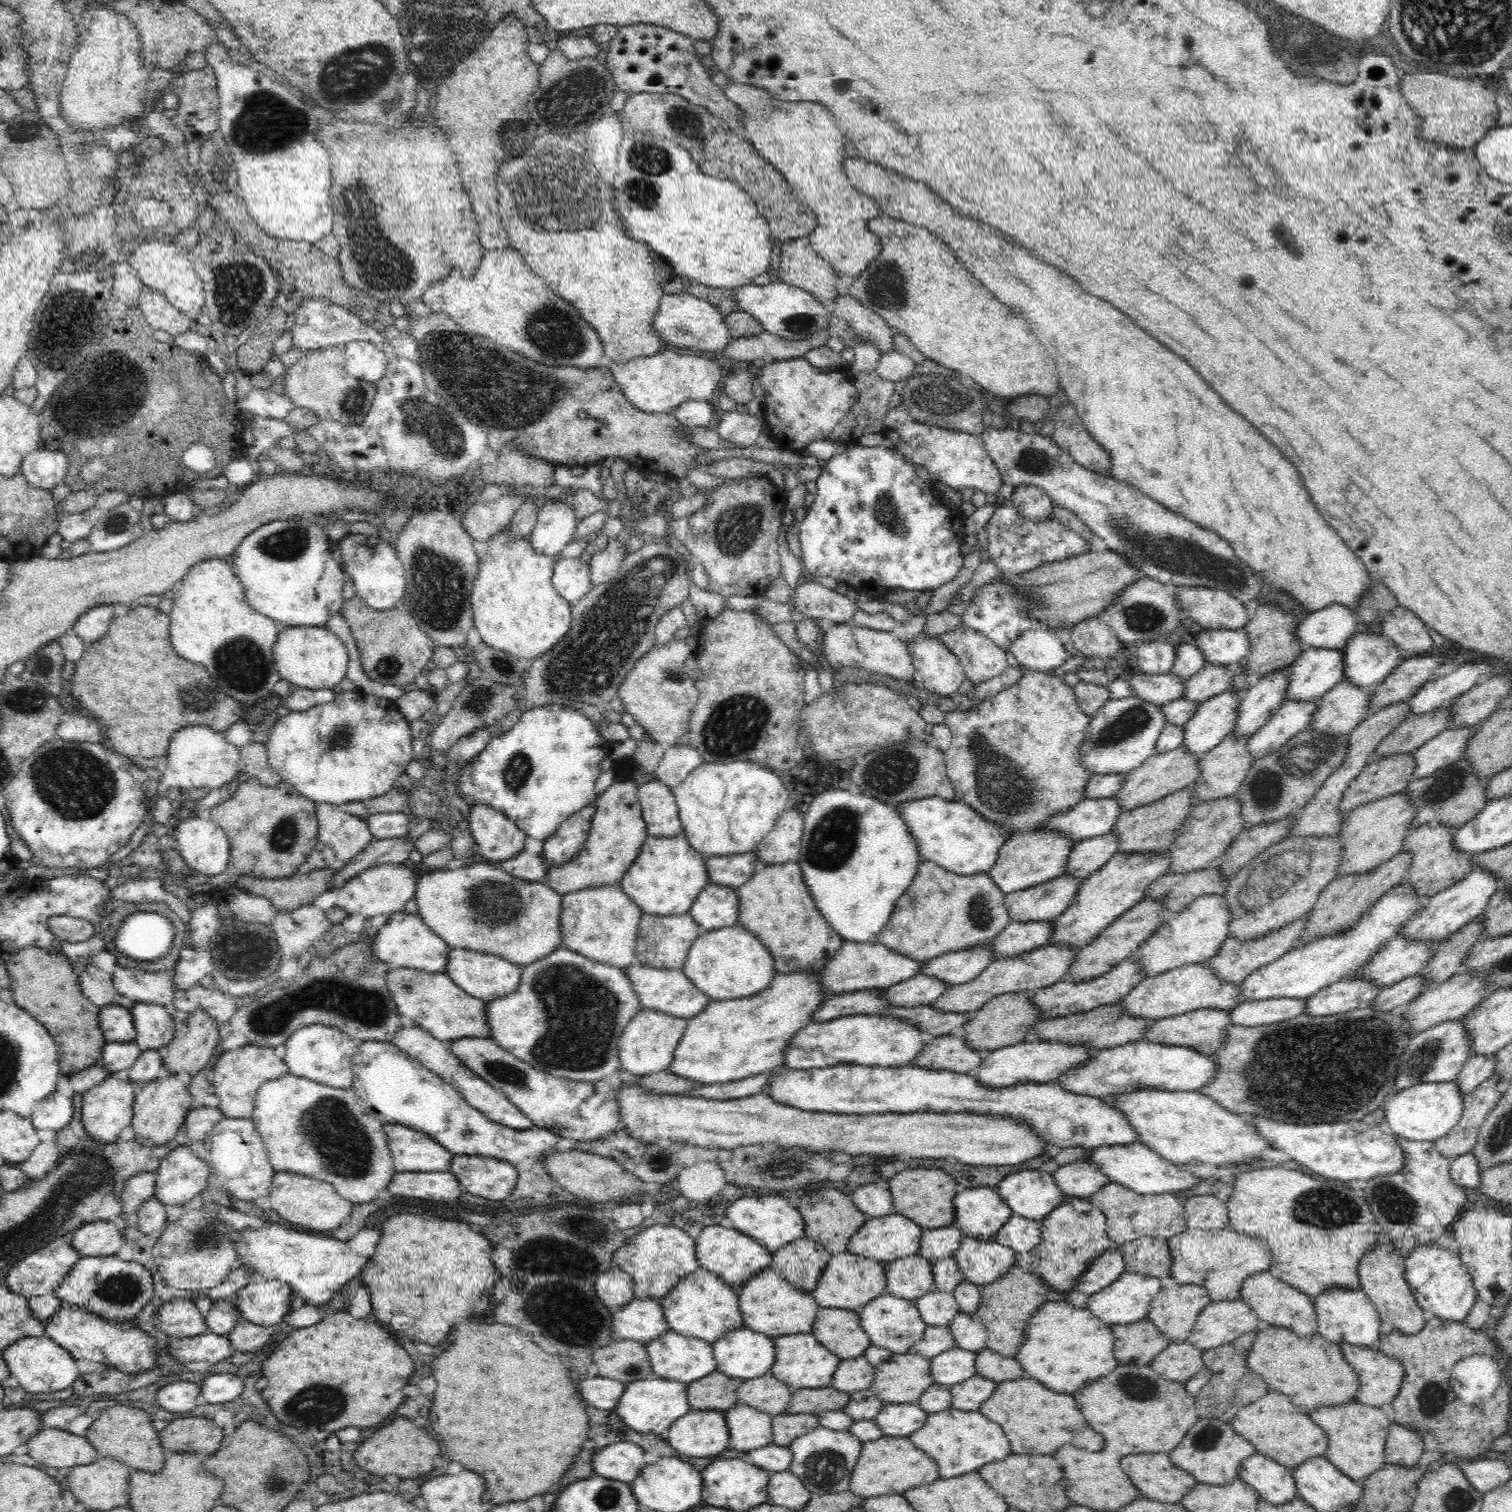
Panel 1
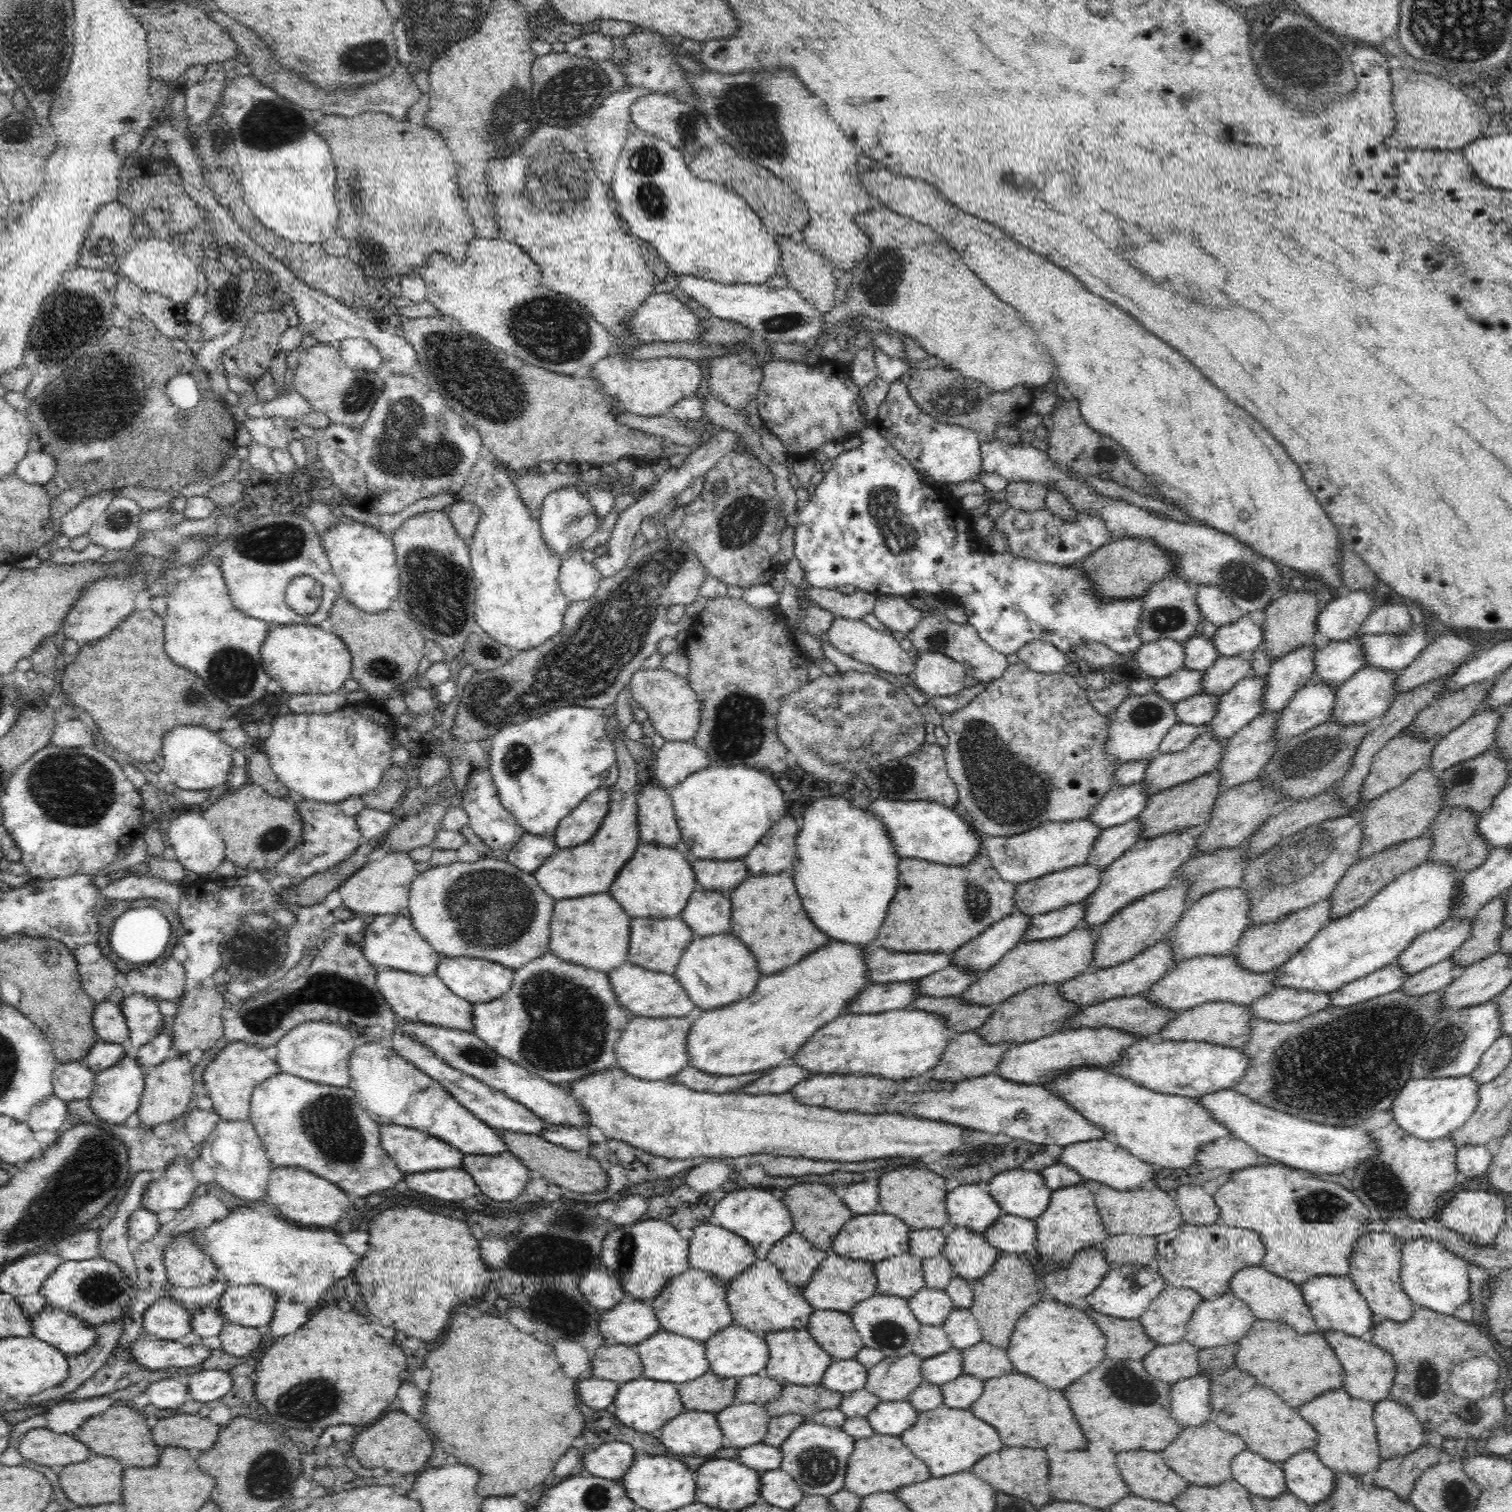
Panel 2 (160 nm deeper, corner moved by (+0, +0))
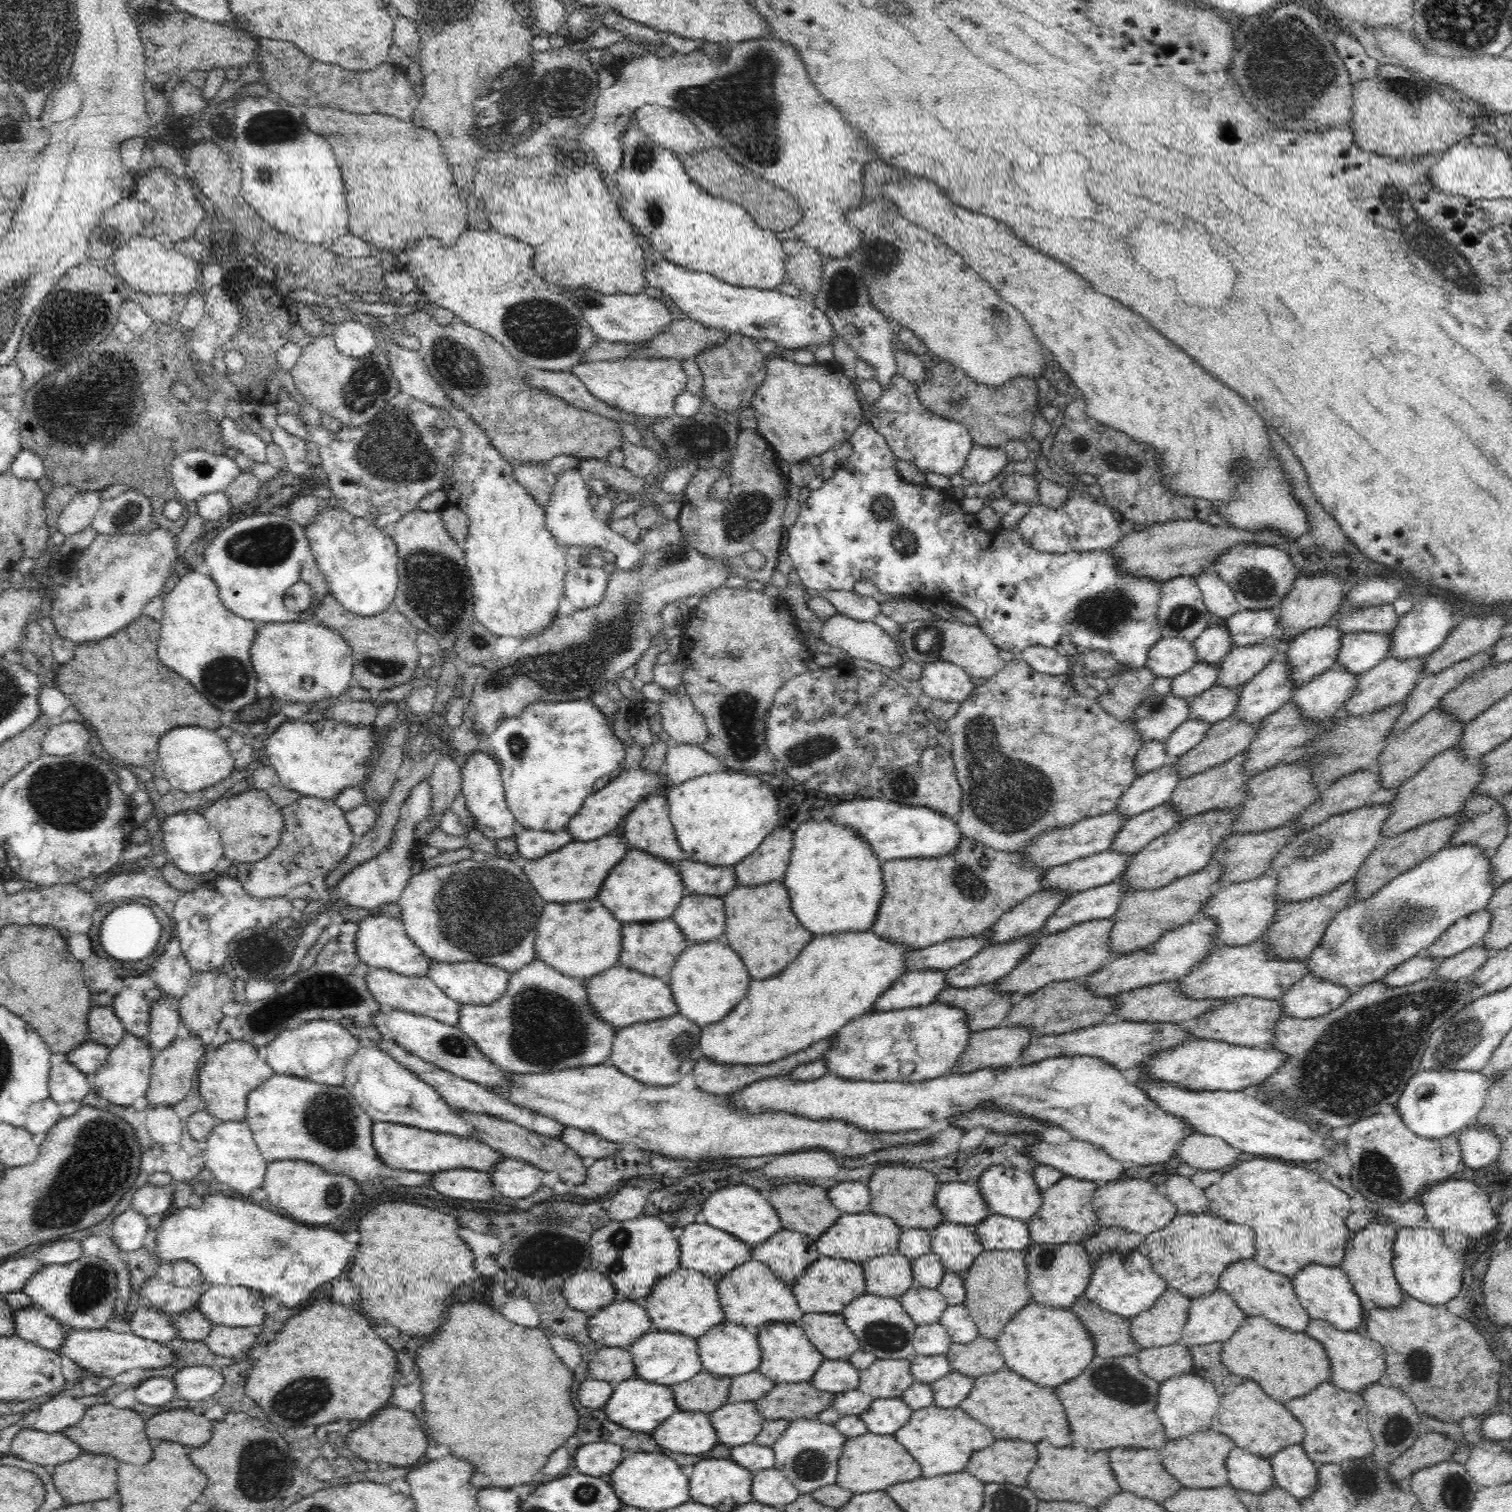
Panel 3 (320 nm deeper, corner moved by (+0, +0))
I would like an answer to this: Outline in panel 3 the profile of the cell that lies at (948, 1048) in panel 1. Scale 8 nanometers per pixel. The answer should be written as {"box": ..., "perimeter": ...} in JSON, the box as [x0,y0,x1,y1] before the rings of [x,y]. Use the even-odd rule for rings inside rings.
{"box":[952,1025,1032,1074],"perimeter":[[[1008,1025],[972,1032],[952,1074],[971,1073],[983,1068],[999,1069],[1016,1064],[1032,1035],[1028,1027]]]}

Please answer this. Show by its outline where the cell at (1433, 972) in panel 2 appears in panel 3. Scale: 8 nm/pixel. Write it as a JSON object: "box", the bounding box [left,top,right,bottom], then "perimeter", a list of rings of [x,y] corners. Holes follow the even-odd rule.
{"box":[1431,944,1492,981],"perimeter":[[[1477,944],[1444,959],[1438,970],[1431,976],[1440,977],[1444,980],[1463,981],[1475,975],[1482,964],[1491,956],[1492,952],[1486,949],[1486,945]]]}

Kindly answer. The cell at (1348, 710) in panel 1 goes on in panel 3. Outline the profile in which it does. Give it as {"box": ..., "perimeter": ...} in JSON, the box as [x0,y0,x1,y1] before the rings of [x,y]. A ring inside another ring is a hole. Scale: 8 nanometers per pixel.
{"box":[1344,657,1427,716],"perimeter":[[[1387,657],[1375,668],[1368,670],[1364,675],[1358,677],[1355,694],[1344,704],[1347,716],[1360,716],[1382,710],[1392,704],[1400,703],[1410,697],[1414,686],[1425,676],[1424,666],[1427,658],[1416,658],[1412,660],[1397,660]]]}

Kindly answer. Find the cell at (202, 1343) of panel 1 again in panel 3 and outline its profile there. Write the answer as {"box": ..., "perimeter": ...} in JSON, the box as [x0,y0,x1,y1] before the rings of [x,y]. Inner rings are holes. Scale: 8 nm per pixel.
{"box":[58,1327,176,1378],"perimeter":[[[106,1327],[97,1329],[67,1328],[67,1335],[58,1352],[68,1356],[76,1366],[83,1368],[88,1376],[114,1378],[132,1368],[164,1368],[176,1356],[166,1344],[136,1336],[134,1333],[114,1332]]]}

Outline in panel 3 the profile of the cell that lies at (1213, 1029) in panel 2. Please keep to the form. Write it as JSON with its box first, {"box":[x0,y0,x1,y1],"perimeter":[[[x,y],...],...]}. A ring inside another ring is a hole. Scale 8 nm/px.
{"box":[1188,997,1284,1046],"perimeter":[[[1234,997],[1227,1004],[1206,1012],[1200,1018],[1188,1024],[1190,1036],[1196,1039],[1221,1041],[1236,1046],[1269,1046],[1274,1040],[1276,1020],[1284,1017],[1282,1001],[1260,997]]]}

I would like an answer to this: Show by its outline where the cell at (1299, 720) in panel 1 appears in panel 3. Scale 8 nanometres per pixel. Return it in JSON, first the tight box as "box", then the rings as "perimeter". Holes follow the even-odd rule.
{"box":[1292,665,1358,723],"perimeter":[[[1335,665],[1327,672],[1310,679],[1300,688],[1297,688],[1294,692],[1292,703],[1301,709],[1302,715],[1306,719],[1310,719],[1314,723],[1329,720],[1330,717],[1338,714],[1344,704],[1355,694],[1358,677],[1358,675],[1349,672],[1346,668]]]}

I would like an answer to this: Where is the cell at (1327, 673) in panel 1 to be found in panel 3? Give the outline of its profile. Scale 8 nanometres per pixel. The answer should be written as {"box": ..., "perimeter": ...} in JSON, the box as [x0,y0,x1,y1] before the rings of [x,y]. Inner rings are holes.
{"box":[1337,632,1393,676],"perimeter":[[[1393,632],[1343,633],[1337,665],[1358,676],[1389,657]]]}

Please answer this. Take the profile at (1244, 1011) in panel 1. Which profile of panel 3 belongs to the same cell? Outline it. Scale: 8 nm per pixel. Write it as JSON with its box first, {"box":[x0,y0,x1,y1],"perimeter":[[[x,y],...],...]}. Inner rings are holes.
{"box":[1280,973,1350,1019],"perimeter":[[[1306,973],[1280,998],[1282,1013],[1300,1019],[1316,1018],[1340,1008],[1350,995],[1346,987],[1318,980],[1316,975]]]}

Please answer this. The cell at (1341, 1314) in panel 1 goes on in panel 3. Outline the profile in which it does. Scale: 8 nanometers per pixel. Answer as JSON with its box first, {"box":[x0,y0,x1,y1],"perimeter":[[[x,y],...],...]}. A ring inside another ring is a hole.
{"box":[1291,1263,1366,1331],"perimeter":[[[1310,1263],[1303,1269],[1300,1269],[1292,1277],[1291,1281],[1299,1301],[1307,1310],[1311,1319],[1328,1321],[1334,1328],[1341,1331],[1352,1331],[1362,1324],[1362,1320],[1364,1320],[1362,1311],[1366,1309],[1361,1302],[1361,1298],[1354,1291],[1347,1274],[1340,1266]]]}

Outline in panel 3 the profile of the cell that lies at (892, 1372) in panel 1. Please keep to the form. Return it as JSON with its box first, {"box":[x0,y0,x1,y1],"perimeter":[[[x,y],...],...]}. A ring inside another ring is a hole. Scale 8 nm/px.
{"box":[859,1358,914,1399],"perimeter":[[[910,1358],[876,1359],[860,1373],[859,1390],[873,1399],[900,1397],[914,1382]]]}

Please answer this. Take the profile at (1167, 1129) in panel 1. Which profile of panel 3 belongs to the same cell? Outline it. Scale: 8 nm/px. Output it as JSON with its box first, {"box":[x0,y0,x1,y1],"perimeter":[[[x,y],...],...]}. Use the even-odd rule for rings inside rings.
{"box":[720,1055,1194,1164],"perimeter":[[[1088,1055],[1054,1057],[1029,1065],[1012,1064],[994,1069],[983,1068],[971,1073],[948,1074],[934,1080],[913,1083],[900,1081],[875,1083],[844,1079],[826,1073],[810,1082],[790,1079],[788,1075],[768,1077],[720,1097],[731,1102],[732,1109],[740,1115],[756,1115],[760,1112],[796,1112],[798,1115],[814,1121],[840,1120],[870,1133],[917,1132],[932,1126],[935,1120],[952,1119],[966,1115],[977,1109],[996,1109],[1008,1115],[1024,1115],[1038,1118],[1038,1121],[1064,1128],[1072,1139],[1088,1140],[1089,1144],[1100,1146],[1106,1154],[1123,1164],[1158,1164],[1168,1162],[1177,1155],[1178,1146],[1184,1138],[1192,1136],[1194,1129],[1174,1114],[1164,1113],[1160,1107],[1148,1098],[1148,1095],[1124,1077],[1104,1059]]]}

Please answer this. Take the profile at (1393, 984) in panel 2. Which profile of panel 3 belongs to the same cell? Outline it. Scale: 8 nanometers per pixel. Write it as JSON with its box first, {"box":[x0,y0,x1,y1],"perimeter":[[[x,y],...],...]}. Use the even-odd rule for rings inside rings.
{"box":[1382,954,1440,987],"perimeter":[[[1418,954],[1404,961],[1404,964],[1396,966],[1392,972],[1388,972],[1382,978],[1382,981],[1389,987],[1408,986],[1408,984],[1414,984],[1414,982],[1430,977],[1432,972],[1438,970],[1440,963],[1440,959],[1436,957]]]}

